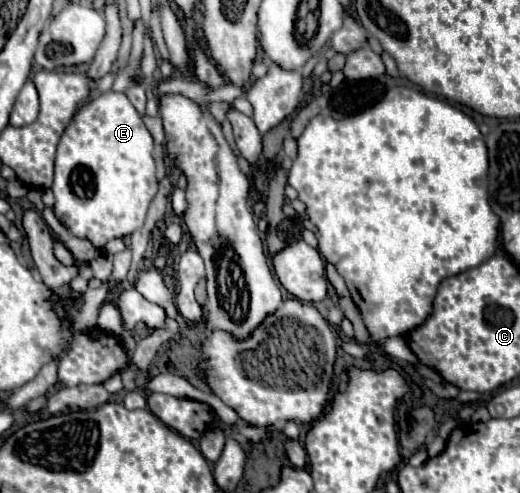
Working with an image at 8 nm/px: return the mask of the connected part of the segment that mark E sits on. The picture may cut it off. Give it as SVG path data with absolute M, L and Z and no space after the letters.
M107 91L97 99L85 103L67 125L61 141L57 145L55 156L55 215L57 219L81 239L89 239L95 247L105 245L113 237L127 237L137 231L147 217L149 203L153 201L159 181L155 177L155 159L153 159L153 137L143 123L143 117L131 105L125 93Z

